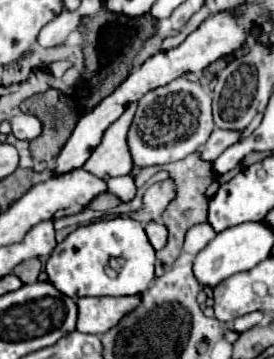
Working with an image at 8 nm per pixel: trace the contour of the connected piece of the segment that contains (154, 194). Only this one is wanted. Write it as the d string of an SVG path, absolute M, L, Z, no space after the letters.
M164 181L164 183L156 183L152 185L144 197L142 197L142 207L134 213L130 213L130 217L134 221L140 221L142 225L144 223L150 223L150 221L160 221L160 215L162 211L168 207L168 203L174 199L174 187L172 187L172 181Z

